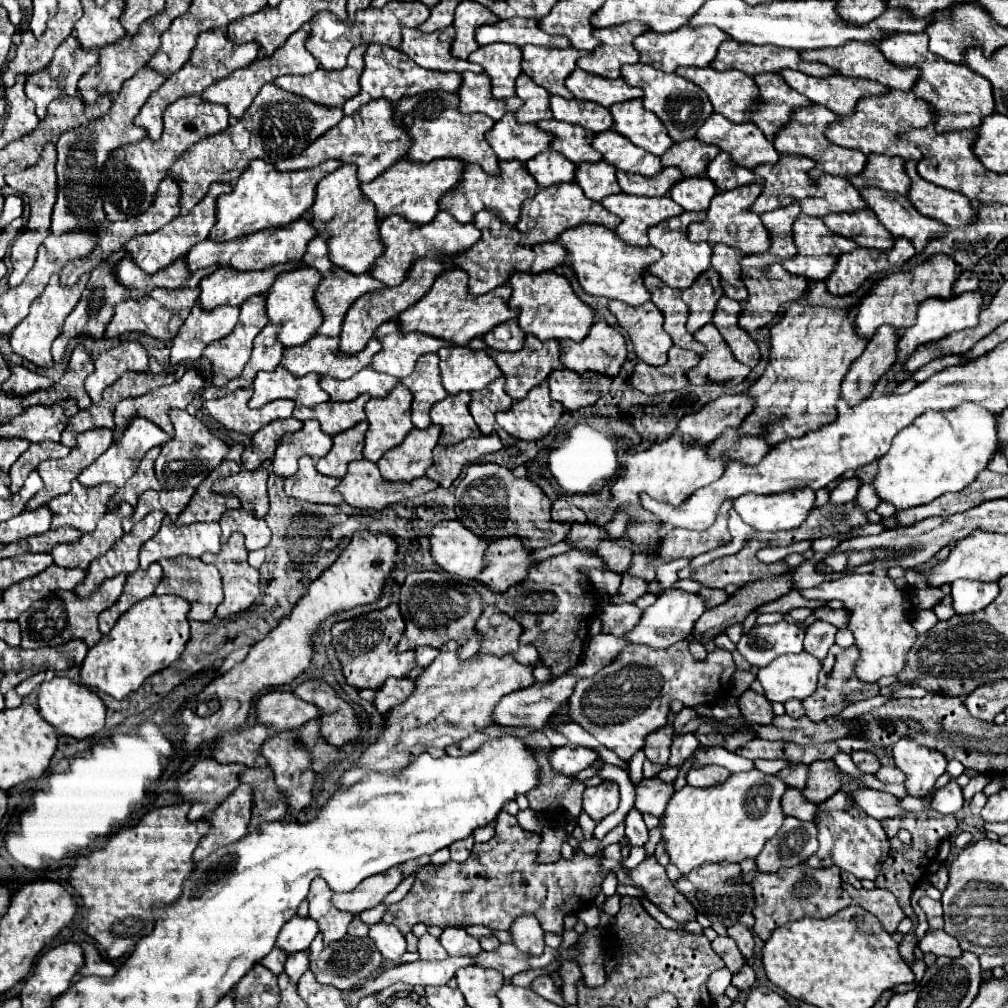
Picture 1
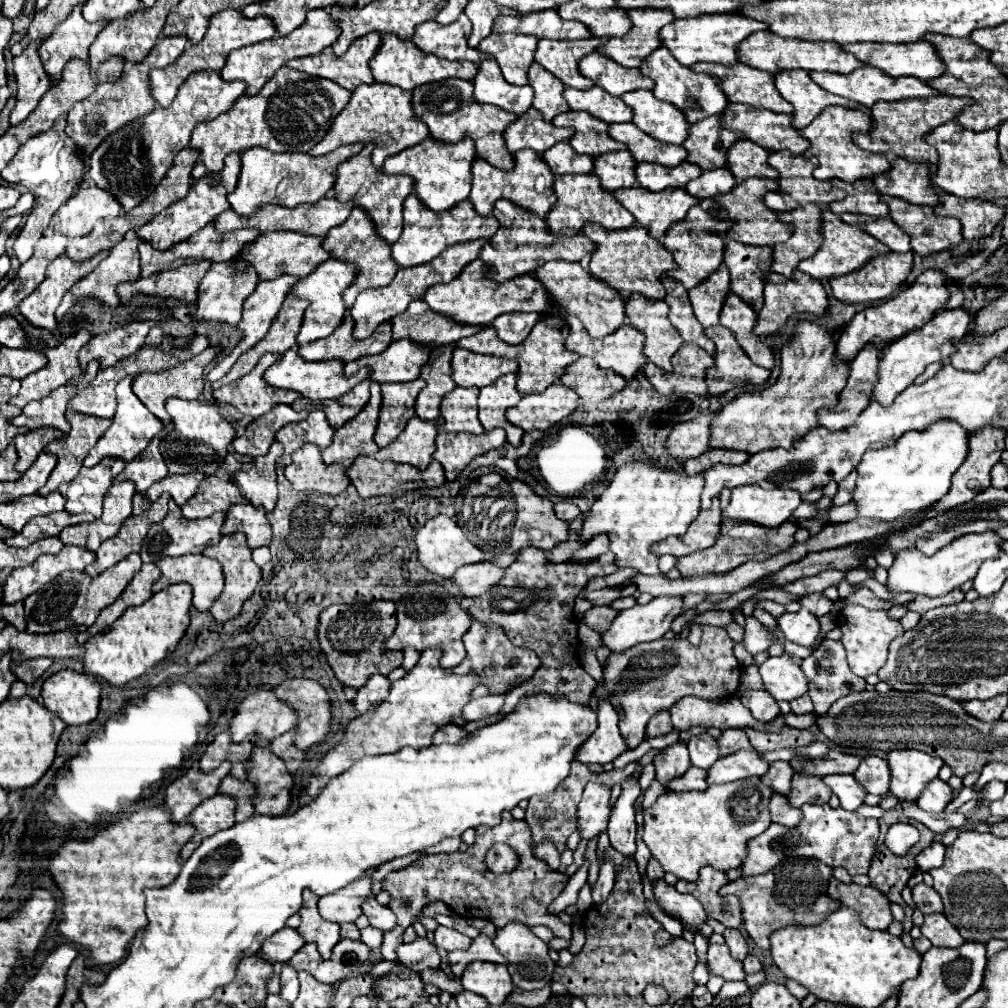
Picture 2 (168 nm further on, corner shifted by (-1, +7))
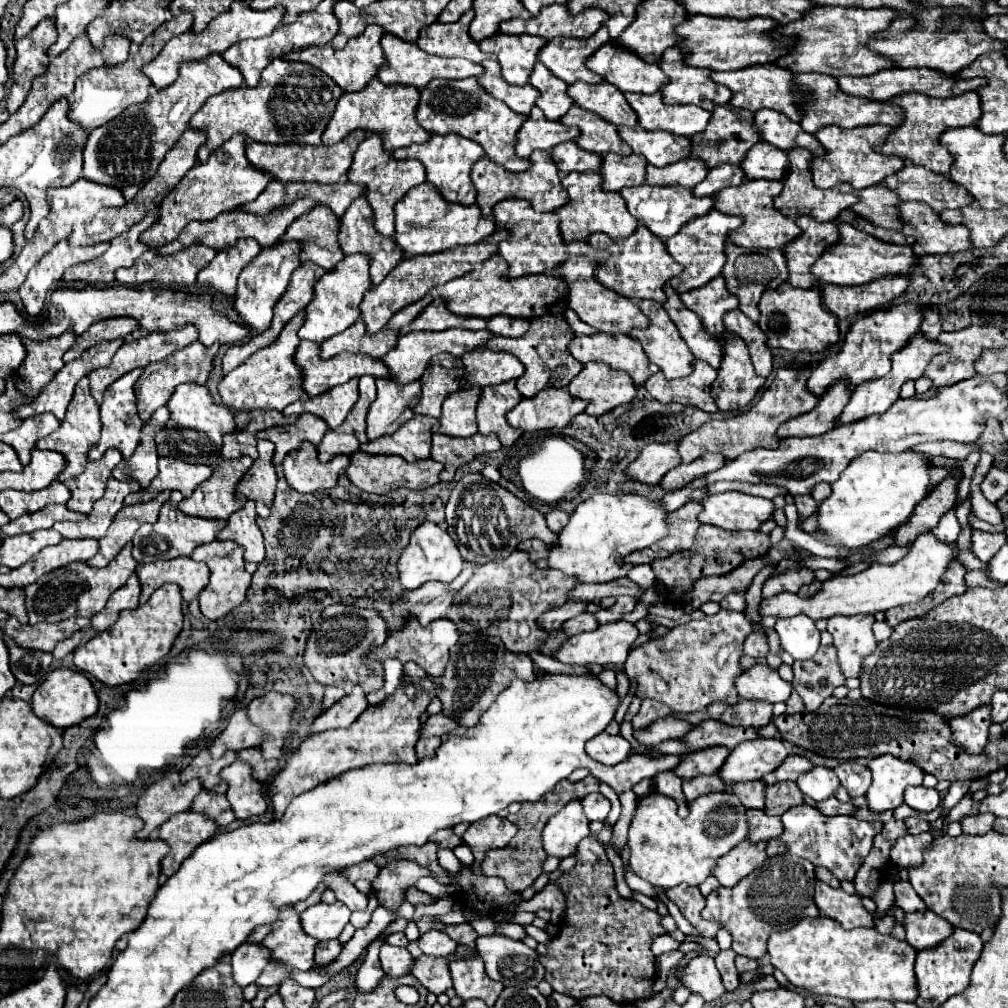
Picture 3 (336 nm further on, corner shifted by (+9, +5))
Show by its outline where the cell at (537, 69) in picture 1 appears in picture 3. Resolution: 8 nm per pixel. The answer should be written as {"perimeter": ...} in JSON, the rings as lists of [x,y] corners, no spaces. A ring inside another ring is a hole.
{"perimeter":[[[606,27],[598,29],[594,37],[576,39],[576,37],[554,37],[538,55],[538,61],[544,63],[556,77],[566,81],[568,85],[576,81],[584,83],[602,83],[604,79],[598,73],[586,67],[586,59],[610,39]]]}

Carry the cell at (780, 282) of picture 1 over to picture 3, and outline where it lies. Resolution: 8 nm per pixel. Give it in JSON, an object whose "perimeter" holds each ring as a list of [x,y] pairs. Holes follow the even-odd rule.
{"perimeter":[[[790,283],[780,285],[778,289],[770,289],[760,299],[760,329],[768,335],[770,347],[780,347],[792,353],[810,351],[810,353],[824,353],[832,345],[840,341],[838,319],[822,307],[820,291],[812,289],[798,289]]]}

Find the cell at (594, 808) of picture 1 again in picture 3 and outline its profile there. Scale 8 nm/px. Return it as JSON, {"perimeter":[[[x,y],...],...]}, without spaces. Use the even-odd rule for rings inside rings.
{"perimeter":[[[570,801],[546,823],[542,831],[542,845],[546,855],[564,859],[574,855],[578,841],[588,835],[588,819],[582,811],[580,801]]]}

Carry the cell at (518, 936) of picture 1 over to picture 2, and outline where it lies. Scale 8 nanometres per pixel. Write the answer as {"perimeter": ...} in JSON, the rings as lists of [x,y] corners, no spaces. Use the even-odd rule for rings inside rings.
{"perimeter":[[[508,923],[506,927],[498,929],[494,941],[496,941],[498,951],[510,961],[510,963],[508,963],[508,971],[510,971],[510,975],[512,975],[514,985],[516,985],[520,991],[542,989],[542,987],[546,987],[546,985],[550,983],[556,965],[554,965],[554,961],[548,957],[548,945],[546,945],[542,939],[538,939],[528,925],[524,925],[524,923]]]}

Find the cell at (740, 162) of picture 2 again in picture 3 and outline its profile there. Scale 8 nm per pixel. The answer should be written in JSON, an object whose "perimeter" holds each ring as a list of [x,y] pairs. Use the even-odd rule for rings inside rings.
{"perimeter":[[[760,141],[750,149],[746,161],[742,161],[742,171],[746,179],[782,179],[788,169],[788,153]]]}

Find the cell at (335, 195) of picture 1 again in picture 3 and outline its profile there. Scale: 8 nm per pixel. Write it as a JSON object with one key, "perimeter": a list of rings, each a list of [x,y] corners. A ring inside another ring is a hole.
{"perimeter":[[[378,133],[368,135],[356,149],[354,153],[354,163],[348,171],[348,181],[352,183],[362,183],[366,185],[366,197],[368,203],[374,209],[374,225],[378,233],[392,237],[394,235],[394,205],[398,199],[402,199],[410,189],[418,187],[420,183],[426,181],[426,169],[422,163],[416,159],[406,159],[406,161],[394,161],[392,151],[386,151],[382,145],[382,137]]]}

